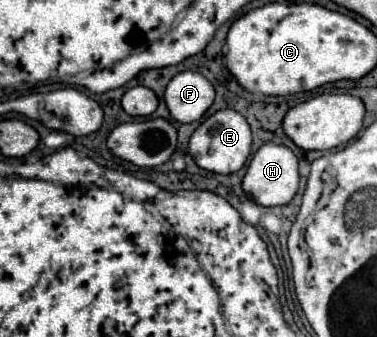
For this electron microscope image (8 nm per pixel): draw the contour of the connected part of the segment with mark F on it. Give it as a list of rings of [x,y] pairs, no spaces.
[[[198,72],[176,74],[164,92],[170,116],[182,124],[200,120],[214,102],[214,86]]]

